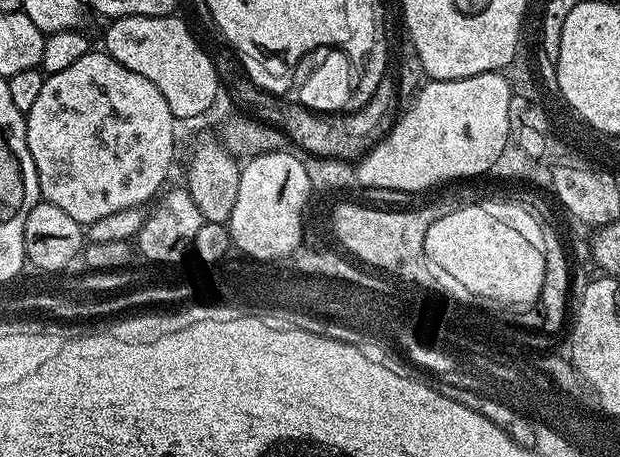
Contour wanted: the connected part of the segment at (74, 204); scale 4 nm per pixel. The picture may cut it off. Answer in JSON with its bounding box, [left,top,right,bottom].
[25,51,177,226]

